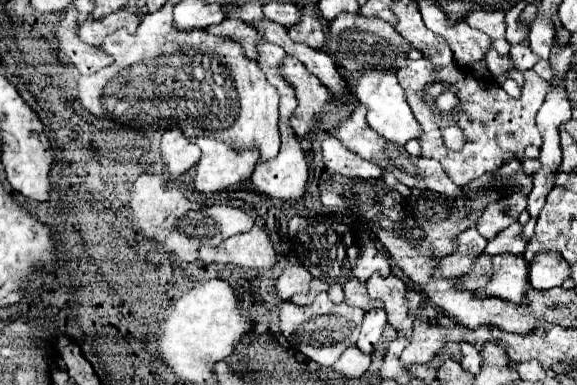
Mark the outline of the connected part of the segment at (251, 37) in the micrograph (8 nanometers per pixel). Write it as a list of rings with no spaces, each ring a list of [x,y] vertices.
[[[227,18],[219,26],[211,26],[211,28],[205,28],[205,30],[211,32],[211,34],[217,34],[217,36],[233,38],[235,42],[239,42],[243,46],[245,56],[259,58],[257,44],[263,40],[263,36],[259,34],[259,30],[255,26],[251,26],[243,20],[237,20],[237,18]]]

